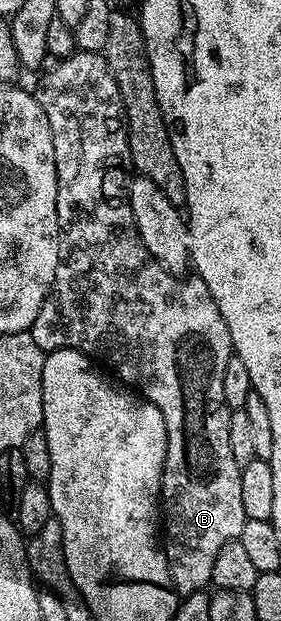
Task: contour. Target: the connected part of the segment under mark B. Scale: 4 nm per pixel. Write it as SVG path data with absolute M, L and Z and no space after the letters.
M78 50L61 59L43 76L36 97L48 116L56 156L58 263L54 284L28 333L44 351L79 350L91 359L103 358L127 387L137 387L147 402L160 408L168 432L160 510L164 515L164 553L170 579L182 596L206 590L211 585L212 564L216 564L220 548L238 539L247 520L240 500L242 468L236 464L228 444L231 409L224 400L224 367L234 353L228 324L224 324L208 284L197 276L177 278L166 270L170 268L151 256L138 234L124 185L130 156L126 113L122 110L120 88L116 88L105 57Z

